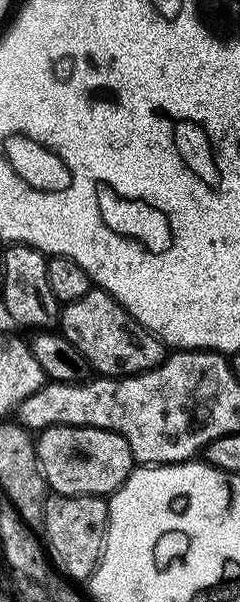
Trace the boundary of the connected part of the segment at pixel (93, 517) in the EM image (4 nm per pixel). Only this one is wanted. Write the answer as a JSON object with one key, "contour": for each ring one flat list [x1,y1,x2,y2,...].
{"contour":[[92,494,54,496,45,503,41,524,41,529,46,530,44,549,57,573,67,579,89,579,102,556,102,548,106,541,107,517,107,503,101,497]]}

